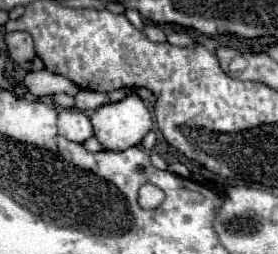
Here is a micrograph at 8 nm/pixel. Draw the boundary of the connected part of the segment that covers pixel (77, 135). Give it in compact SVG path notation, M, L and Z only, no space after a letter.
M60 110L58 114L58 132L60 136L72 140L72 142L84 142L92 136L90 120L80 110Z

